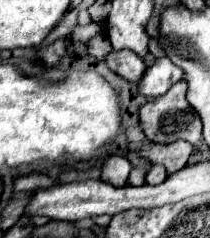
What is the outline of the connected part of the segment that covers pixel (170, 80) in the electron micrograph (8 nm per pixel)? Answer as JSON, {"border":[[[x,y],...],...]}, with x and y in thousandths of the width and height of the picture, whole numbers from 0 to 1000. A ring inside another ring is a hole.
{"border":[[[757,239],[757,248],[738,248],[738,265],[690,298],[681,332],[662,340],[662,391],[681,391],[710,416],[757,408],[757,399],[795,391],[795,374],[814,374],[814,357],[862,340],[871,315],[881,315],[871,290],[843,282],[805,239]]]}

